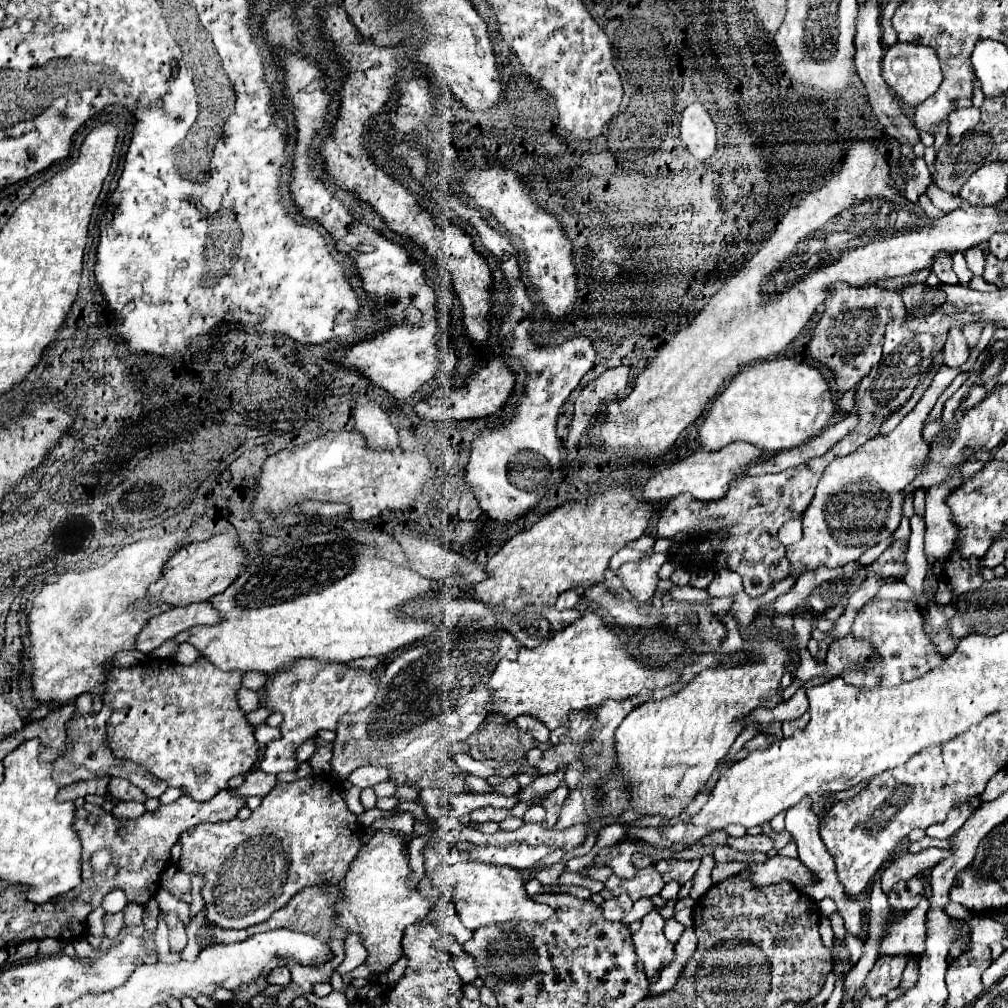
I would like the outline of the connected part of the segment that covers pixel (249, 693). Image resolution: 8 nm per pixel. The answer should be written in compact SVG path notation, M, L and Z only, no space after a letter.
M239 688L239 708L243 712L251 712L259 706L259 694L249 688Z

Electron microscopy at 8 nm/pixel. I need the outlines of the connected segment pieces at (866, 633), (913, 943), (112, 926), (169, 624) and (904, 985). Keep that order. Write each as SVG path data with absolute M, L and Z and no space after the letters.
M877 598L869 600L855 618L853 636L869 640L873 644L873 648L879 652L879 656L883 658L883 662L877 668L871 668L871 670L853 668L843 674L845 684L853 684L853 686L859 686L865 690L895 688L913 678L921 678L923 674L927 674L935 666L939 666L939 662L943 662L943 656L933 650L935 646L931 646L931 640L927 638L921 608L913 602L877 600Z
M921 898L921 902L905 916L891 920L891 926L887 926L879 952L881 954L923 954L923 942L927 932L925 928L927 910L929 910L929 900Z
M117 912L117 914L105 914L103 920L105 920L105 936L111 938L111 940L115 940L119 936L121 928L125 926L123 924L123 914L121 912Z
M197 602L183 608L171 608L161 616L151 618L149 624L139 632L137 650L147 654L187 628L217 625L219 622L223 622L223 616L213 608L211 602Z
M913 958L911 964L907 964L899 988L901 988L901 990L909 990L911 986L915 986L915 982L917 982L917 958Z

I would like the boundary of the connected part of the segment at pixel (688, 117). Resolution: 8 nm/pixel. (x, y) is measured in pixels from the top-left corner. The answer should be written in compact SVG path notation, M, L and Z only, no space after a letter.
M689 104L681 118L681 140L697 160L707 160L715 148L715 124L709 112L699 104Z

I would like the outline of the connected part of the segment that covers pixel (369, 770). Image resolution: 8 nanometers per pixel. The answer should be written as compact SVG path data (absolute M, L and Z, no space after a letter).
M361 766L349 776L349 782L359 788L367 788L367 786L375 786L375 784L387 780L389 774L391 774L391 770L387 770L385 766Z

